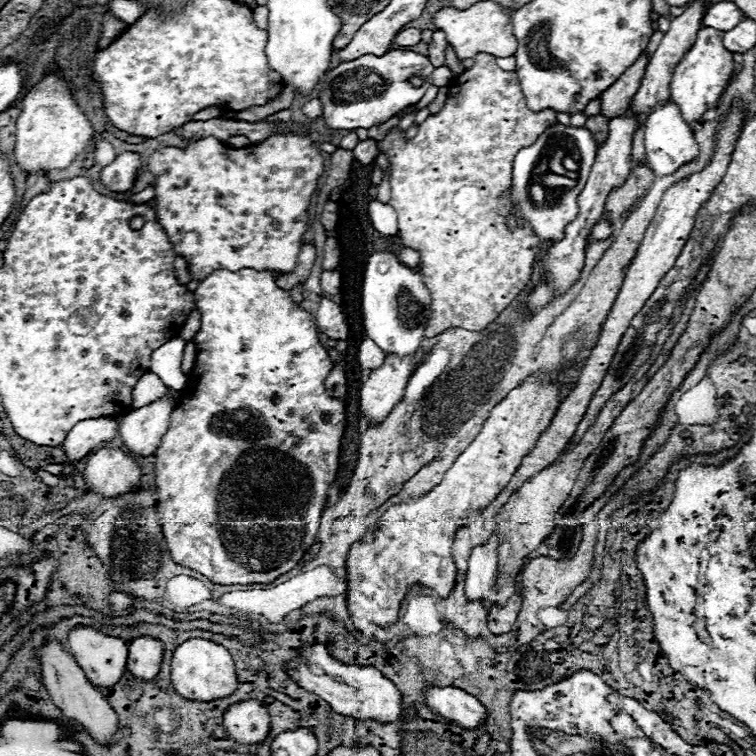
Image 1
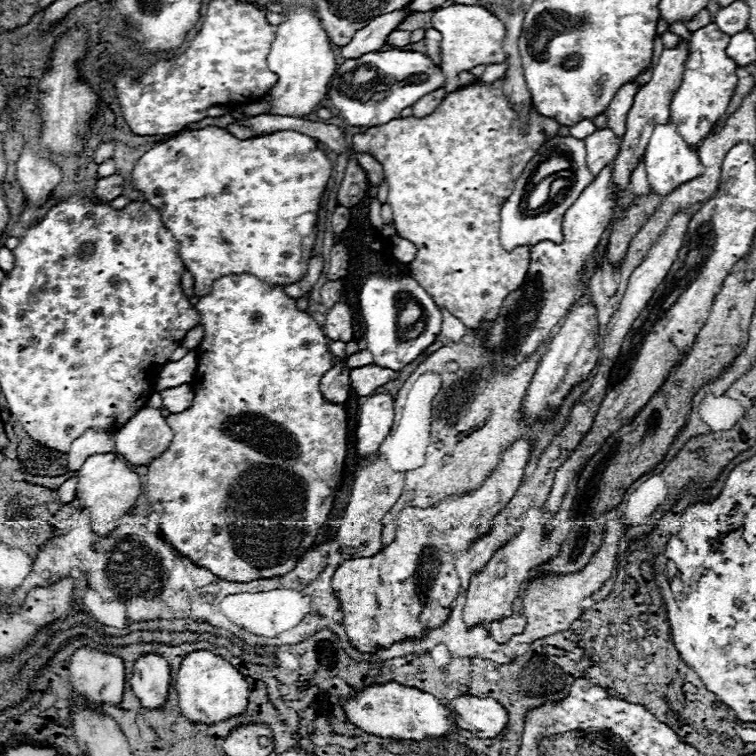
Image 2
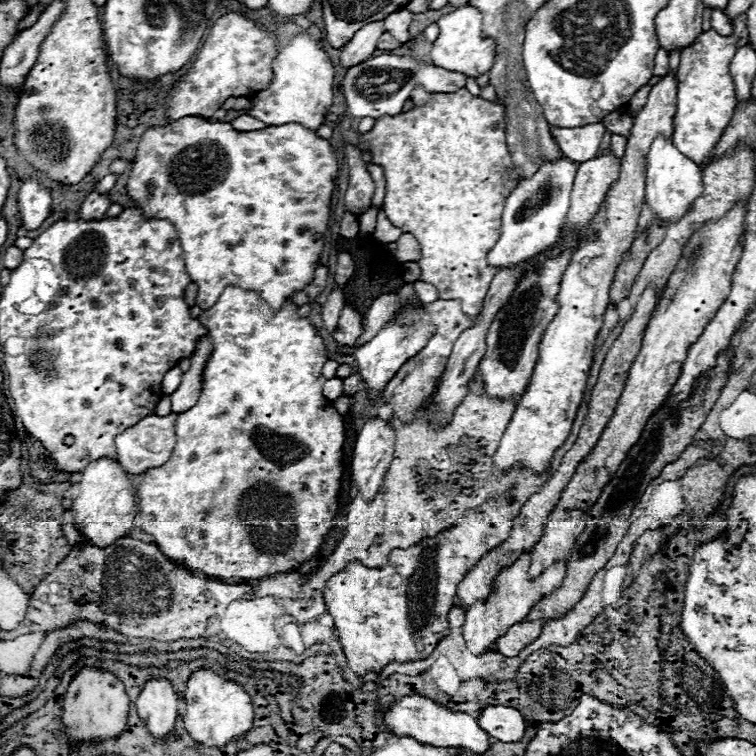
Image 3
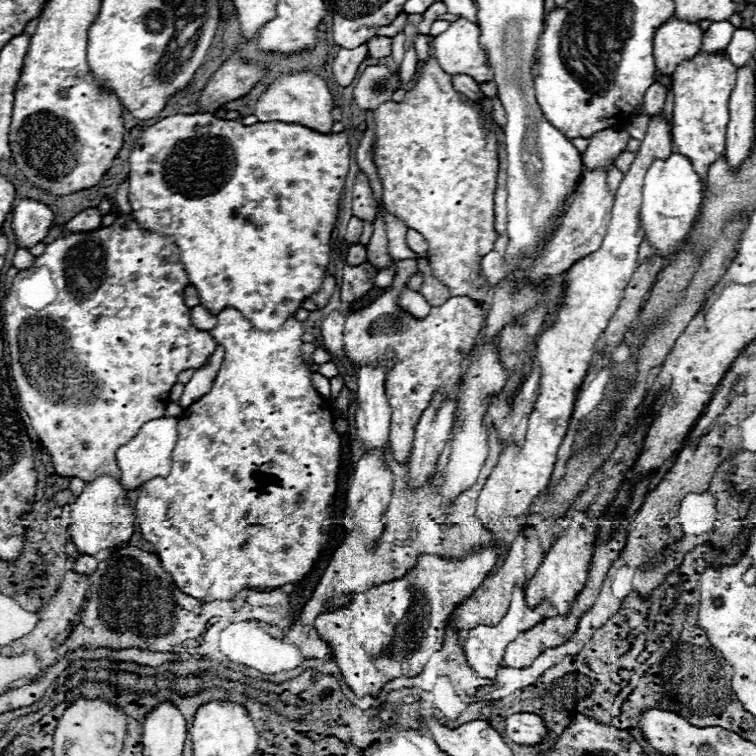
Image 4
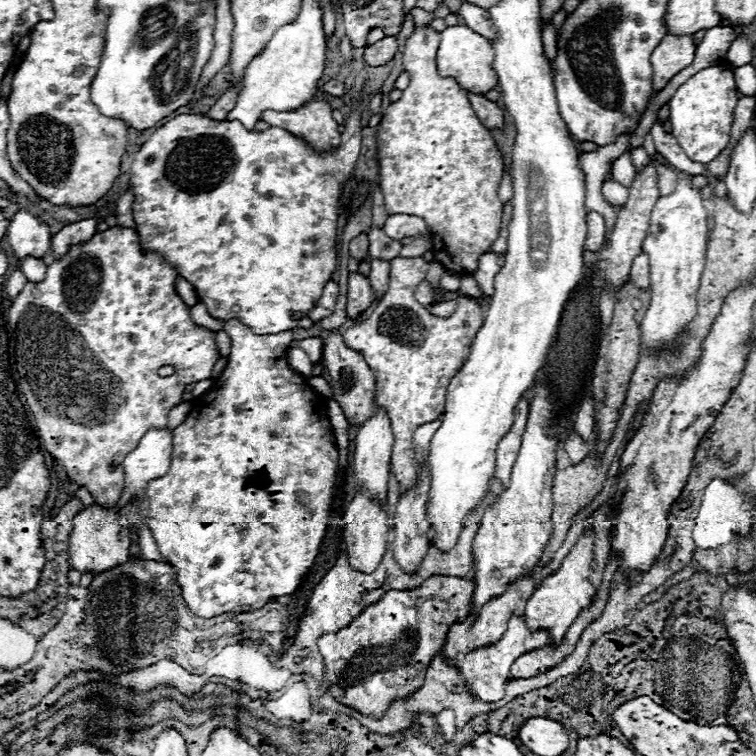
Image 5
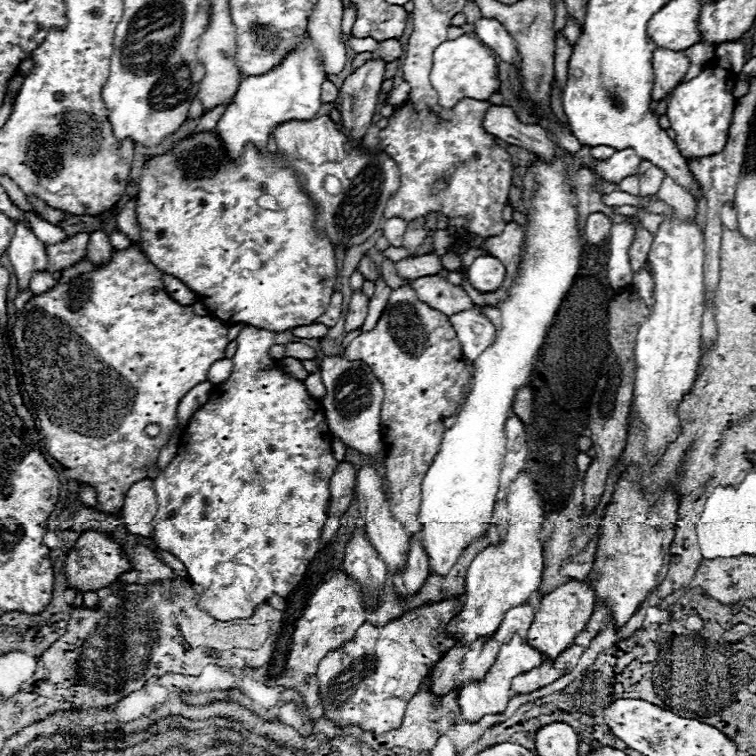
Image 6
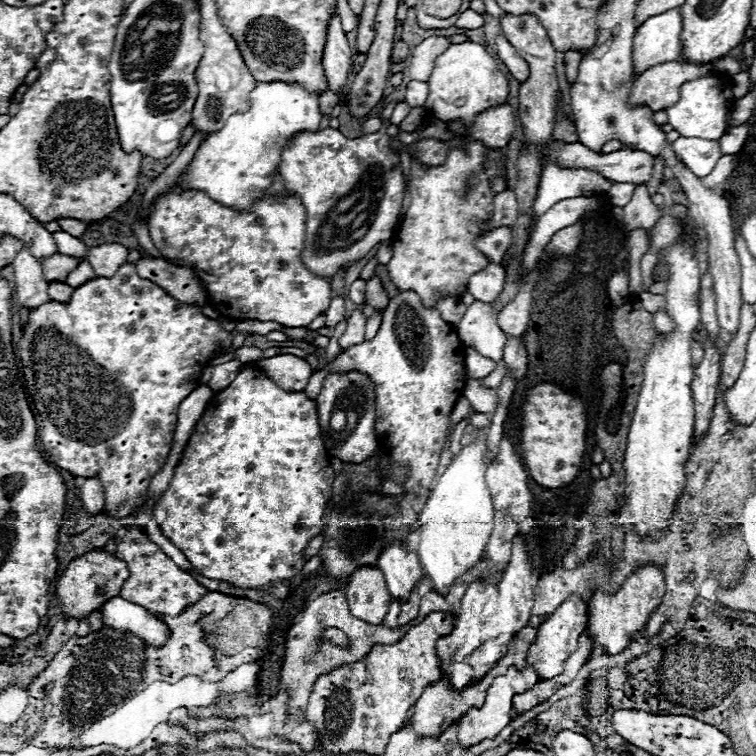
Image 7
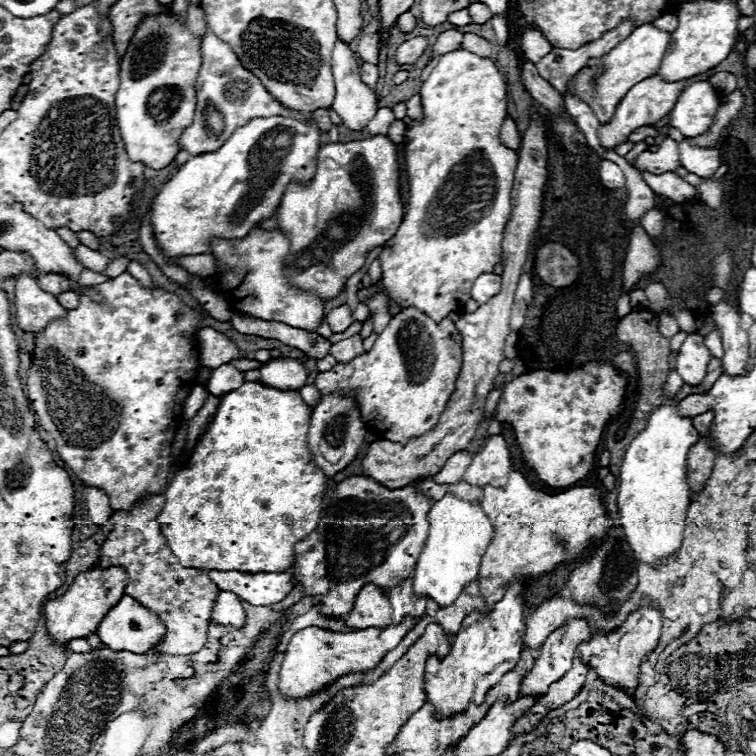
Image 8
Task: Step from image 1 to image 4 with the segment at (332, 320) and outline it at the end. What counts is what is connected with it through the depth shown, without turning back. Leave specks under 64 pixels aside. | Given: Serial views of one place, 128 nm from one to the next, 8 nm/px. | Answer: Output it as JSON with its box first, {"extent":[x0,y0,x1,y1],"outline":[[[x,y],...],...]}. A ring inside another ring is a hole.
{"extent":[344,260,484,464],"outline":[[[398,260],[396,276],[392,284],[384,290],[384,294],[372,306],[350,314],[344,324],[346,354],[358,366],[376,362],[386,354],[388,348],[396,352],[394,366],[386,374],[384,392],[392,408],[390,450],[400,464],[404,464],[410,456],[414,428],[422,412],[430,406],[434,394],[442,392],[446,398],[454,396],[456,384],[462,374],[462,362],[484,326],[482,306],[468,296],[451,297],[441,306],[441,313],[435,311],[435,320],[418,320],[410,312],[402,310],[398,306],[398,296],[402,290],[408,288],[408,280],[416,274],[416,270],[418,260]]]}

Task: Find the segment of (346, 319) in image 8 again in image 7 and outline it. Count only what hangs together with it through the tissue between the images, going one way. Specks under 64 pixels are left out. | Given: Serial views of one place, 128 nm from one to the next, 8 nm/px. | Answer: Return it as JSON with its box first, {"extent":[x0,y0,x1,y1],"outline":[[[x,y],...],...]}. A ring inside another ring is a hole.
{"extent":[326,298,344,328],"outline":[[[334,298],[326,310],[326,326],[334,328],[344,320],[344,298]]]}

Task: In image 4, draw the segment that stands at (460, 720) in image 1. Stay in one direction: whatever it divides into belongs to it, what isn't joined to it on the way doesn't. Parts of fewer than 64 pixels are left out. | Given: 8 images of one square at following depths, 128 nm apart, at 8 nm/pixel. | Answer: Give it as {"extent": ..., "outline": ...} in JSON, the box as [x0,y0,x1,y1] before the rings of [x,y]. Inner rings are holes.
{"extent":[504,712,548,746],"outline":[[[520,712],[520,714],[512,714],[506,718],[504,734],[508,740],[516,744],[532,746],[532,744],[540,744],[546,740],[548,728],[546,728],[546,722],[538,714]]]}

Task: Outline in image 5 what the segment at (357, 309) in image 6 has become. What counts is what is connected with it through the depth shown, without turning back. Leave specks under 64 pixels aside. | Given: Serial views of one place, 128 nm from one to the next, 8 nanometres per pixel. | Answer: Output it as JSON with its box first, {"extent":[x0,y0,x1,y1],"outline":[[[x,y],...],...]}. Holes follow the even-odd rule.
{"extent":[346,274,372,320],"outline":[[[350,274],[348,278],[348,306],[346,306],[346,316],[350,320],[358,318],[366,308],[372,304],[372,288],[370,280],[364,278],[362,274]]]}

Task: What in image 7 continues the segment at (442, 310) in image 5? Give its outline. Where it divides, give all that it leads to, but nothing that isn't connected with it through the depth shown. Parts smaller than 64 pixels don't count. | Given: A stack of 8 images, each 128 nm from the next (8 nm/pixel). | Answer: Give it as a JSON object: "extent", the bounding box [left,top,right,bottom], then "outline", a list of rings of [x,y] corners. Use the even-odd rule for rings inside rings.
{"extent":[456,162,612,362],"outline":[[[550,162],[542,172],[538,200],[534,202],[534,220],[538,220],[538,216],[558,200],[590,196],[594,192],[608,192],[610,186],[612,184],[598,170],[562,168]],[[474,302],[460,324],[456,324],[456,332],[464,344],[472,344],[478,354],[492,358],[498,362],[504,354],[506,336],[496,324],[496,316],[486,302]]]}

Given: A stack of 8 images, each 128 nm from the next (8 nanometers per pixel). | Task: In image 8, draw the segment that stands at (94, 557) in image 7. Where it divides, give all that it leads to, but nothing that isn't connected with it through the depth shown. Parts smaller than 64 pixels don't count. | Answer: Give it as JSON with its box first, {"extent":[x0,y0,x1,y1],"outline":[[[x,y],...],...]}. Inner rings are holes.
{"extent":[44,568,128,646],"outline":[[[90,568],[84,574],[76,576],[76,580],[70,584],[66,594],[62,598],[50,600],[44,604],[44,618],[46,618],[46,628],[50,640],[68,646],[70,640],[74,638],[88,638],[92,632],[98,630],[98,624],[102,618],[114,608],[120,598],[124,596],[128,576],[124,568]]]}

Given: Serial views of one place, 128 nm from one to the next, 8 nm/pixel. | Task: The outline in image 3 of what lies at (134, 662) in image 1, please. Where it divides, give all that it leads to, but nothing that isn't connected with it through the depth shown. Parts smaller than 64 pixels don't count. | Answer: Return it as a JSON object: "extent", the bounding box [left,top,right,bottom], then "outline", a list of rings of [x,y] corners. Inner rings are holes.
{"extent":[136,680,178,742],"outline":[[[168,680],[146,682],[142,694],[136,700],[138,716],[148,732],[160,742],[176,726],[178,720],[178,696],[174,694]]]}

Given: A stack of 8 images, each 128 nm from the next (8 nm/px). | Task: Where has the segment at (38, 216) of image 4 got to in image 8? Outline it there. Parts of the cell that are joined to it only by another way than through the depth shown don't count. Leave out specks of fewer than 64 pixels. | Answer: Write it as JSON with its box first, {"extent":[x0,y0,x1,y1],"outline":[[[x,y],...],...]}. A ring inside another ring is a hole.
{"extent":[16,274,66,334],"outline":[[[22,274],[16,280],[16,320],[22,332],[38,334],[42,332],[52,320],[64,318],[66,310],[58,304],[58,300],[44,292],[38,286],[38,280]]]}

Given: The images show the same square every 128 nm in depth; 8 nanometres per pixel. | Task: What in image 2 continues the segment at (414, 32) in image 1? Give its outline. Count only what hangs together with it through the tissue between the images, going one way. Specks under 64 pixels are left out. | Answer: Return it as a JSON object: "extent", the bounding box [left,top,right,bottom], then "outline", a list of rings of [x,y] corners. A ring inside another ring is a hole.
{"extent":[386,30,410,46],"outline":[[[394,30],[394,32],[388,34],[386,44],[390,44],[390,46],[406,46],[406,44],[410,44],[410,32]]]}

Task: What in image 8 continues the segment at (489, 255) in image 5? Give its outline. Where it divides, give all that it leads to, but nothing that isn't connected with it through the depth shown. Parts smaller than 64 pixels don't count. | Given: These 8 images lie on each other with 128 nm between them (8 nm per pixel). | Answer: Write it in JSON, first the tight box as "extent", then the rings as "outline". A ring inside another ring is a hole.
{"extent":[472,274,502,304],"outline":[[[482,274],[472,284],[472,300],[476,300],[478,304],[486,304],[490,298],[500,294],[500,288],[502,278],[498,274]]]}

